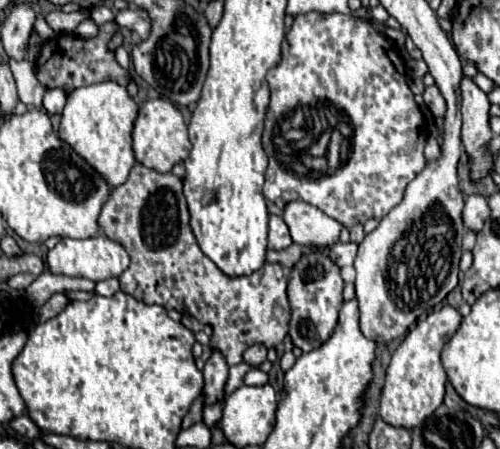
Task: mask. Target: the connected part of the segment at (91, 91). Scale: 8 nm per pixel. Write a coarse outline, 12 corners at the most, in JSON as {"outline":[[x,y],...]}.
{"outline":[[115,81],[73,89],[59,137],[111,187],[139,105]]}

